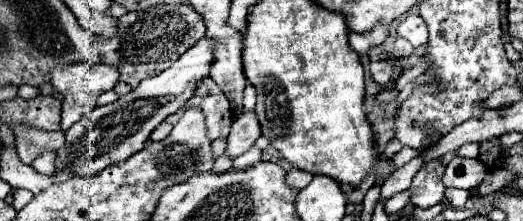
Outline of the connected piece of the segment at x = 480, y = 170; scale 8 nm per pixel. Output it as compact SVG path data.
M454 157L446 165L444 173L444 185L446 187L462 187L462 189L476 189L482 179L486 177L488 169L480 159L464 159L464 157Z

